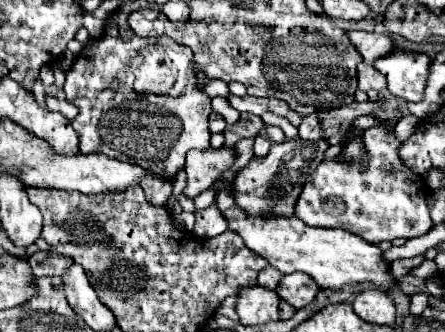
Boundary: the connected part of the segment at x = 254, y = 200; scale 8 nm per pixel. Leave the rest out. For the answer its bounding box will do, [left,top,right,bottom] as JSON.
[214,138,326,216]

